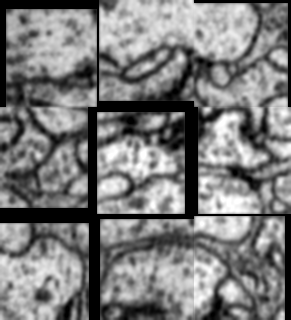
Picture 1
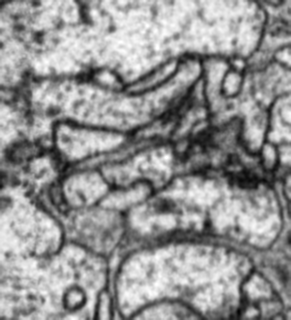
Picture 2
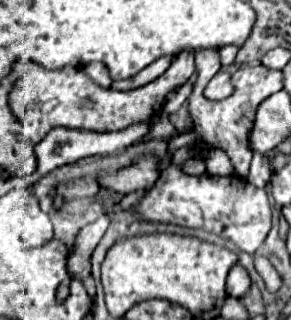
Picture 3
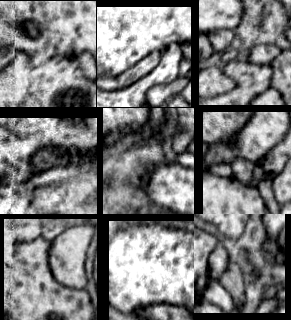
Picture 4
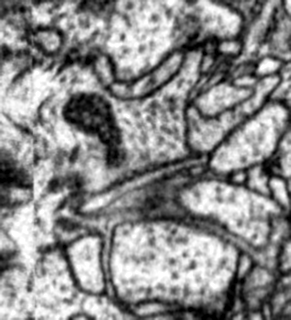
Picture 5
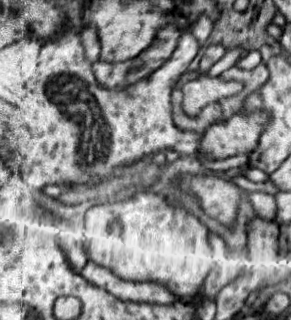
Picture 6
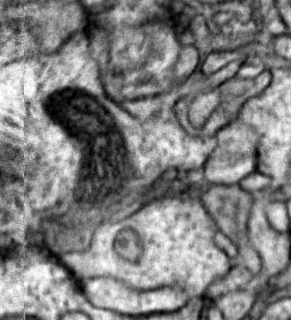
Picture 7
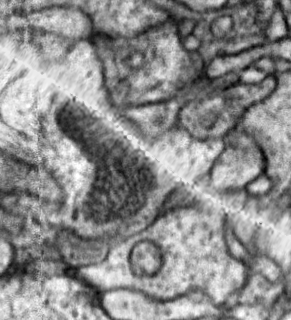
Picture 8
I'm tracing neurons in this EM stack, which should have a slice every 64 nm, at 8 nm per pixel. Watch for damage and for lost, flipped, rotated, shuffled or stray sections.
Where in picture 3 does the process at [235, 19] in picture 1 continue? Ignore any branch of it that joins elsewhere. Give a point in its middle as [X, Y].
[127, 16]

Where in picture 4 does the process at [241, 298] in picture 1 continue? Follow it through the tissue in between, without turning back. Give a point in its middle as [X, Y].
[219, 261]

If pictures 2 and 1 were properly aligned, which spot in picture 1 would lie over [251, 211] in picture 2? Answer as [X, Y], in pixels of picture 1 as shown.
[238, 209]

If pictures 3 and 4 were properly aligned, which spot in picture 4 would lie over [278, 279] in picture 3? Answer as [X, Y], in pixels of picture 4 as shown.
[261, 269]

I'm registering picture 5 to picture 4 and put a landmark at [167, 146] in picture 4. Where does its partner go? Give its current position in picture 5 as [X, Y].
[179, 157]

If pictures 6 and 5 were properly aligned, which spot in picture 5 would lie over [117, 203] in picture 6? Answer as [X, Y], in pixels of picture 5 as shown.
[138, 221]

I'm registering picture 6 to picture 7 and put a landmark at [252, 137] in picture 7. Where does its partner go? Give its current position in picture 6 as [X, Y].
[249, 136]

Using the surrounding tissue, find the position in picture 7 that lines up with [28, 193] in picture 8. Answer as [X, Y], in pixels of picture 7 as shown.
[13, 179]

